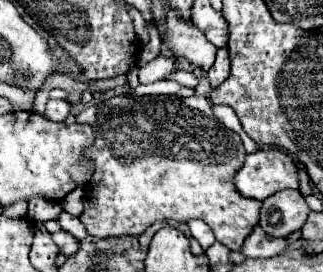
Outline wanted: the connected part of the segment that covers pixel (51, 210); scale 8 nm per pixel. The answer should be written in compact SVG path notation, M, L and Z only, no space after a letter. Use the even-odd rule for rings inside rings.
M31 196L29 198L29 212L27 218L31 222L47 222L47 220L57 220L57 216L61 214L61 206L59 202L53 202L49 198L43 196Z

